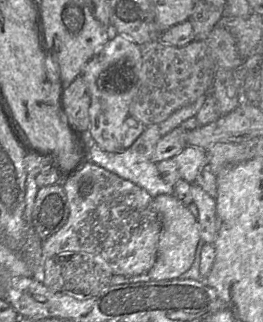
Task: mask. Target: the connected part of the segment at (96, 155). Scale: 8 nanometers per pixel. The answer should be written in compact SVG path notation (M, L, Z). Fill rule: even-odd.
M202 96L194 103L178 109L161 123L146 126L143 133L129 148L123 149L118 153L106 152L98 147L96 143L92 143L88 149L88 161L116 174L122 179L132 182L133 184L144 189L153 198L162 194L173 195L173 186L162 180L156 167L156 163L152 161L152 155L157 142L164 135L177 128L183 121L191 117L195 117L197 112L202 107L205 98L206 96Z

